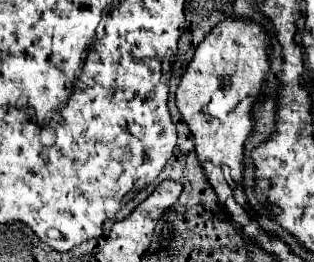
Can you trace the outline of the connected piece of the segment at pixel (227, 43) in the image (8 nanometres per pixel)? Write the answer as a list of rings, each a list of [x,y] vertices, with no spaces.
[[[246,17],[222,19],[198,45],[194,59],[190,61],[182,81],[176,89],[176,107],[190,127],[194,137],[194,149],[200,167],[218,199],[236,197],[244,207],[247,203],[243,189],[230,187],[224,181],[222,165],[230,167],[234,183],[242,177],[242,155],[244,141],[252,131],[252,105],[264,85],[268,73],[268,53],[270,43],[264,29]]]

